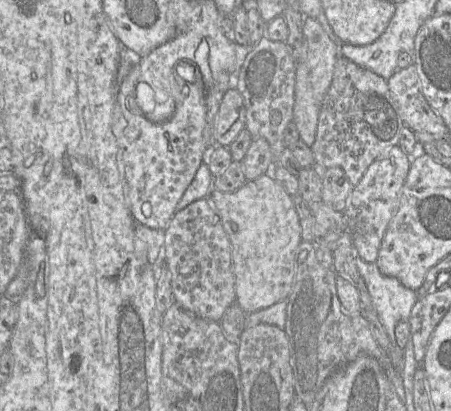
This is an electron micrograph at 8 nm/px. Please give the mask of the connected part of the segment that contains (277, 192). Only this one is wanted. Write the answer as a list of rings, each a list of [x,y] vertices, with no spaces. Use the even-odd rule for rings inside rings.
[[[263,174],[234,192],[212,189],[207,197],[216,209],[231,245],[236,303],[246,313],[287,299],[292,291],[301,244],[301,225],[292,196]]]

